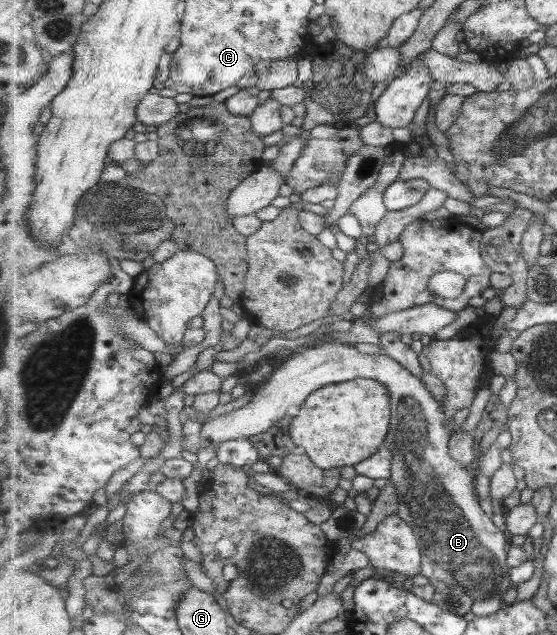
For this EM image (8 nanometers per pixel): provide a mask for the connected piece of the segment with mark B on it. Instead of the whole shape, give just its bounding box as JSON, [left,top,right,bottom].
[201,341,512,601]

